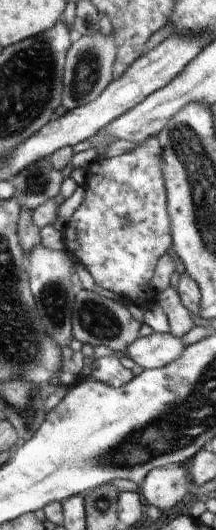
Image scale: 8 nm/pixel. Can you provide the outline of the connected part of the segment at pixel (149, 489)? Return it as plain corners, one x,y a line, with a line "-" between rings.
173,464
169,467
156,468
140,484
140,491
148,506
155,506
161,512
170,510
193,489
187,475
186,465

